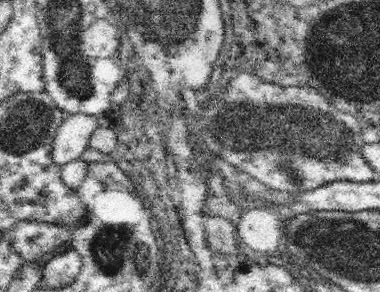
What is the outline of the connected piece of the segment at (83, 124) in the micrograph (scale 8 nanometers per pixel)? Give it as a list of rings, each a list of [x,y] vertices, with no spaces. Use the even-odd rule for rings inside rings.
[[[64,115],[51,143],[51,161],[62,166],[79,159],[81,153],[87,149],[89,139],[96,127],[95,116]]]

